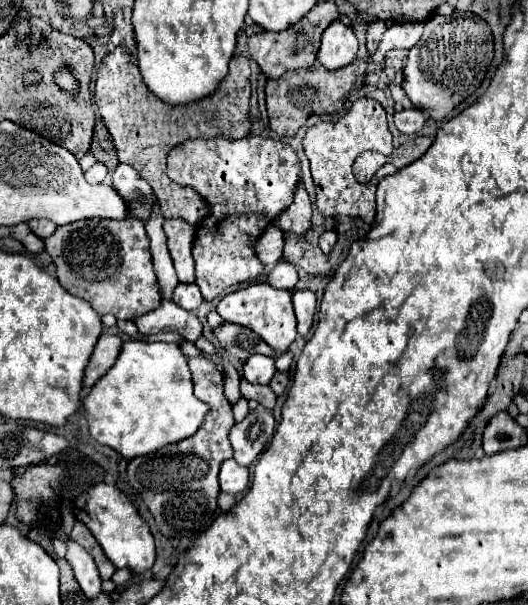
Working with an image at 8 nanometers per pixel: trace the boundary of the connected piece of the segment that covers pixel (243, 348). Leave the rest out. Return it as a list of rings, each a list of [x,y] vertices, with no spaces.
[[[221,323],[217,329],[213,329],[213,333],[219,339],[221,347],[237,359],[245,359],[253,353],[275,357],[275,353],[269,349],[269,345],[247,327],[241,327],[235,323]]]

